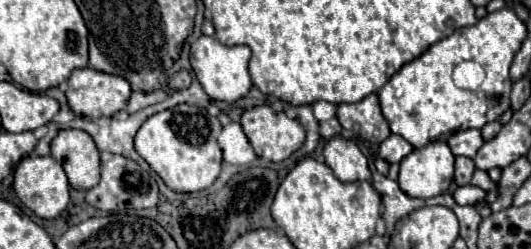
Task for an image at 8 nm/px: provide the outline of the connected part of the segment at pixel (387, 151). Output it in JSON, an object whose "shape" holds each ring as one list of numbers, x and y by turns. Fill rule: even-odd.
{"shape":[[389,135,381,145,379,145,379,157,383,157,387,163,399,163,405,155,413,151,411,143,405,141,401,135]]}

